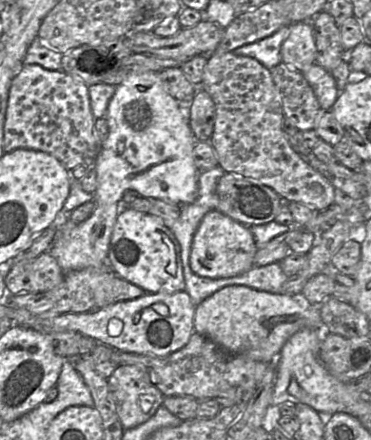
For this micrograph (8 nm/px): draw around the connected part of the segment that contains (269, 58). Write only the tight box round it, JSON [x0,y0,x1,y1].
[232,26,290,70]

